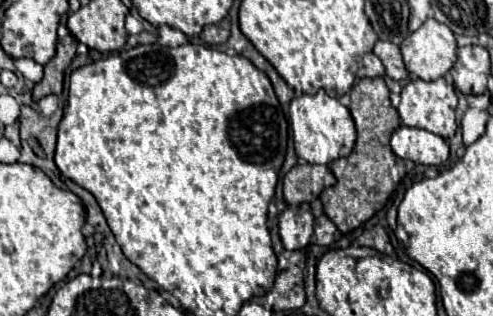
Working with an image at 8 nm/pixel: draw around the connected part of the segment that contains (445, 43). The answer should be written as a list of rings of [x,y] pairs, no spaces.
[[[434,17],[426,19],[418,31],[408,35],[400,49],[410,75],[424,81],[444,77],[456,63],[456,37]]]

